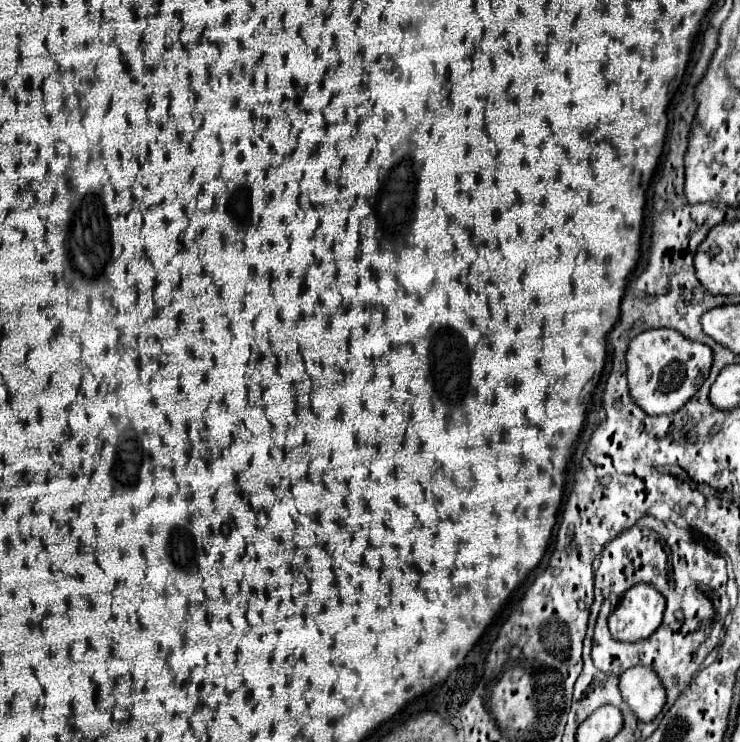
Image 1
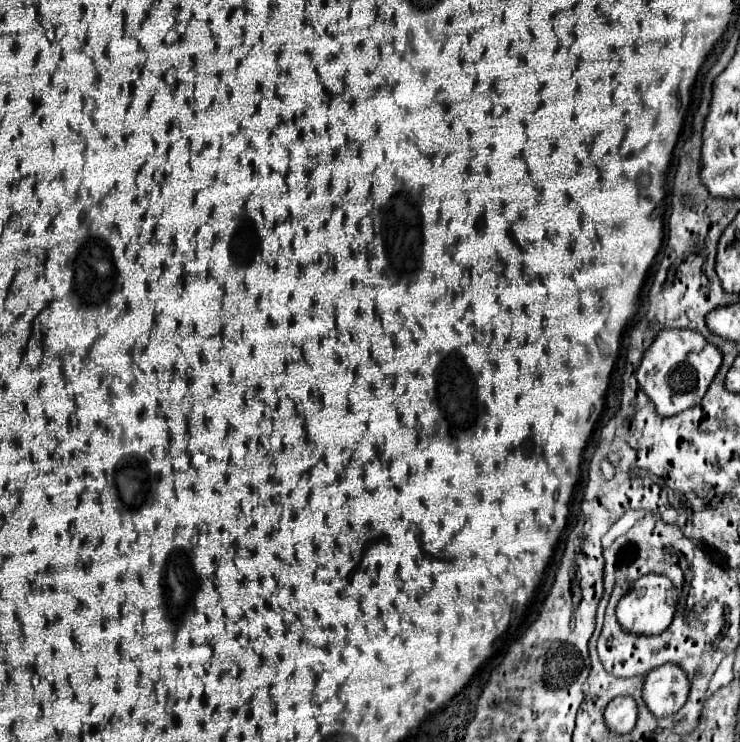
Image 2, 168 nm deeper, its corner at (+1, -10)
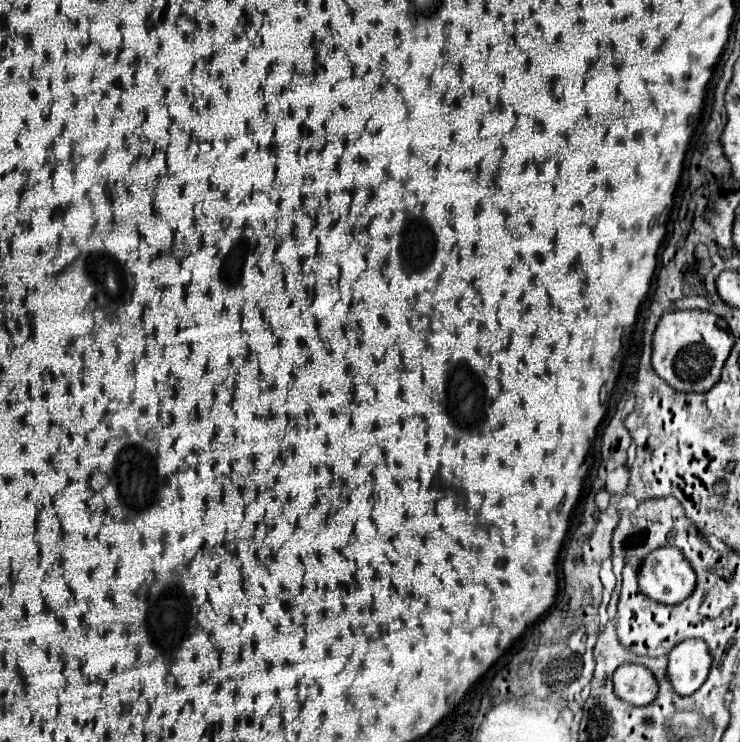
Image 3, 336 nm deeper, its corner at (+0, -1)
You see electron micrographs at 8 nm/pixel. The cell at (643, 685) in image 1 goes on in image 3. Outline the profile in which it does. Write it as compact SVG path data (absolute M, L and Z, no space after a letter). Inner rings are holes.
M686 640L668 654L668 680L680 696L690 696L706 682L710 666L708 644L704 640Z

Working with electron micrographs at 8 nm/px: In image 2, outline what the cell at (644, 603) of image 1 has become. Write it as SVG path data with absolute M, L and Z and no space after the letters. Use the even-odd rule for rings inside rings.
M645 575L637 579L631 589L623 595L623 599L617 603L615 615L619 625L631 633L631 635L659 635L663 633L675 613L675 603L677 603L677 593L675 587L671 587L671 581L663 575Z

